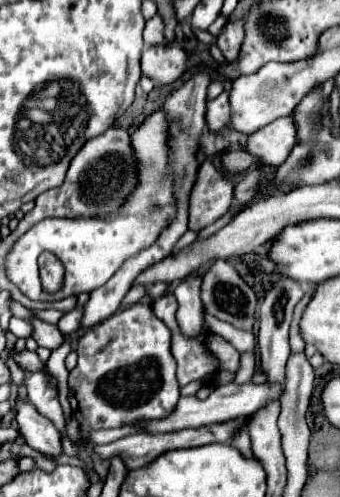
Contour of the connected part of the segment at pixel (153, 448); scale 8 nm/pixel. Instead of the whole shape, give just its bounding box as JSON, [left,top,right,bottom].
[94,420,246,470]

